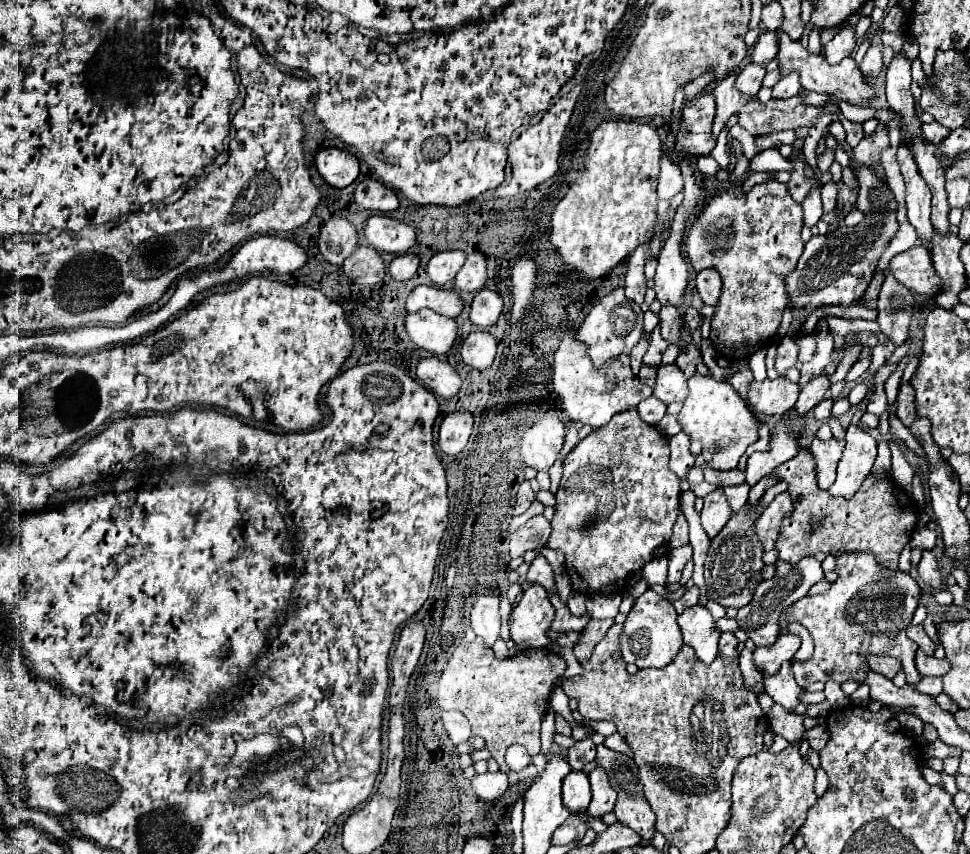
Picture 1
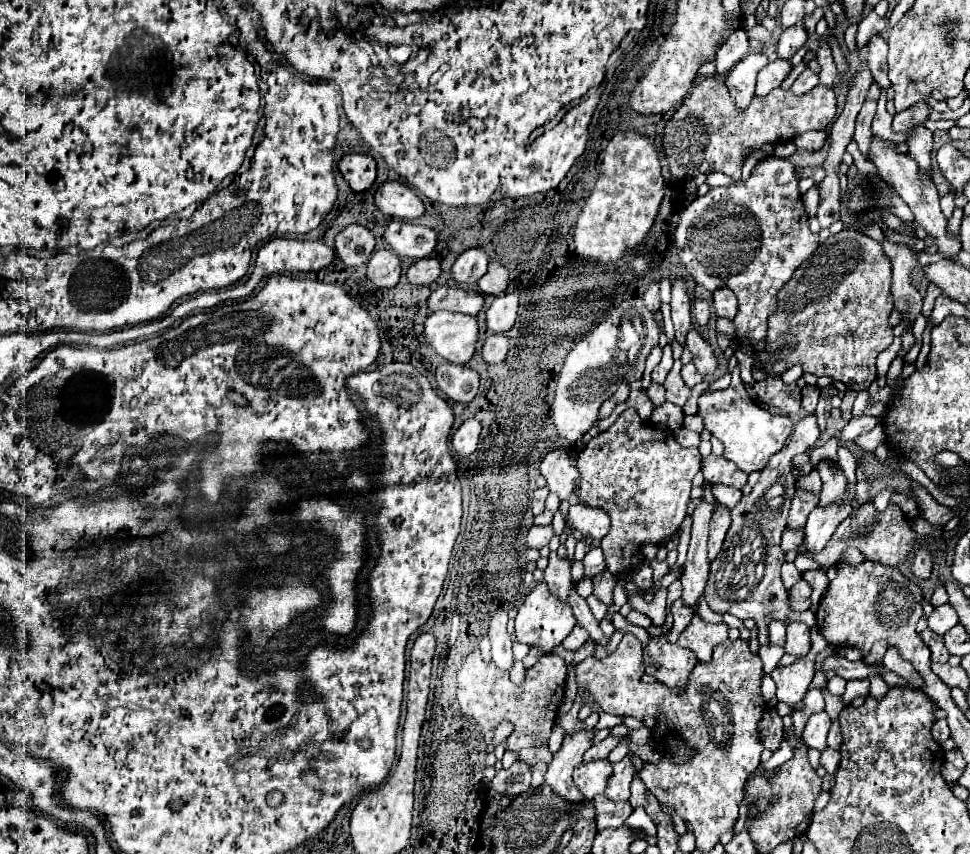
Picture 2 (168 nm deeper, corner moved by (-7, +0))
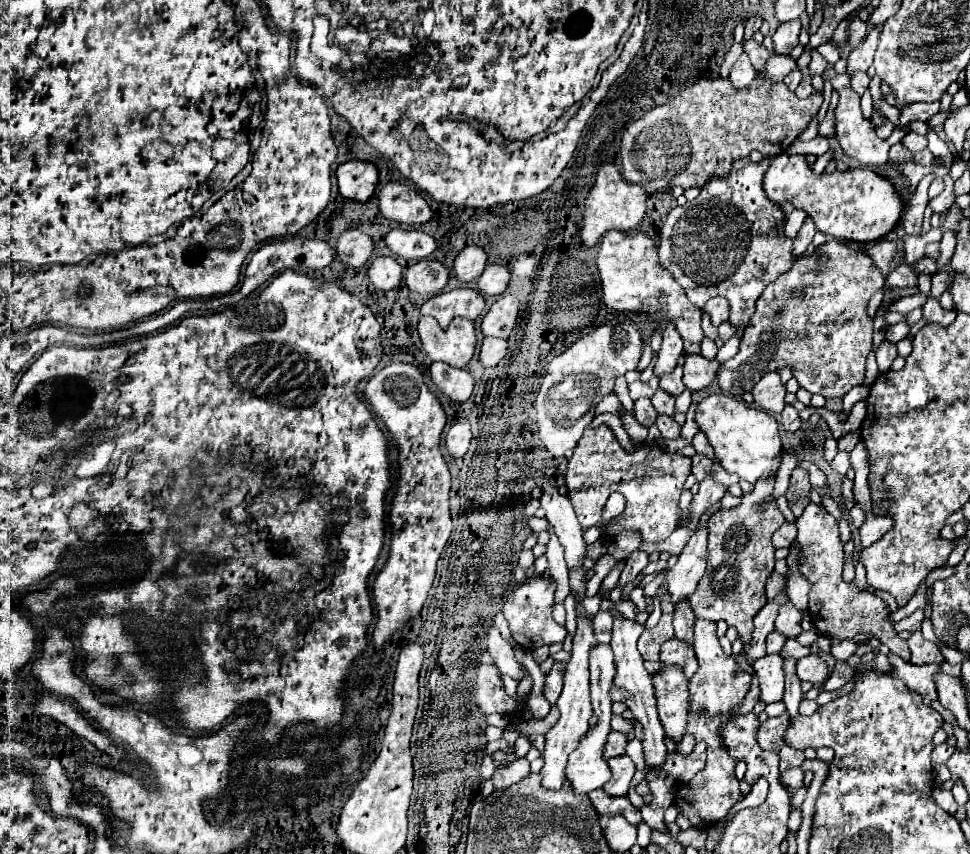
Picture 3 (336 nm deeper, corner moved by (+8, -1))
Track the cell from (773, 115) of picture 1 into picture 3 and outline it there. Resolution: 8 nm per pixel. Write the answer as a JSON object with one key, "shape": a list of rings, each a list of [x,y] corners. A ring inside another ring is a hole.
{"shape":[[[698,79],[694,85],[682,89],[664,105],[650,109],[628,127],[624,133],[624,145],[620,145],[620,155],[624,151],[624,179],[630,183],[640,183],[642,187],[654,179],[666,179],[672,185],[680,185],[684,189],[702,187],[712,177],[728,177],[732,163],[736,159],[748,157],[754,149],[758,149],[764,157],[784,153],[808,127],[820,105],[822,95],[812,93],[806,99],[798,99],[796,93],[788,91],[784,83],[754,79],[748,87],[734,89],[728,79]]]}

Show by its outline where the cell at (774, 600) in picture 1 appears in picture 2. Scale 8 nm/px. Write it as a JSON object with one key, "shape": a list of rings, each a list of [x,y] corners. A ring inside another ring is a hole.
{"shape":[[[771,622],[771,626],[769,626],[769,642],[783,646],[783,642],[785,642],[785,624],[783,622]]]}

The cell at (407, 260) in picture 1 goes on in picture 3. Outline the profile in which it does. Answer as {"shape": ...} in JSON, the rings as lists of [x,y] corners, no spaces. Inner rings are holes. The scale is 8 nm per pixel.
{"shape":[[[424,259],[406,267],[404,283],[414,293],[436,295],[448,283],[448,269],[434,259]]]}

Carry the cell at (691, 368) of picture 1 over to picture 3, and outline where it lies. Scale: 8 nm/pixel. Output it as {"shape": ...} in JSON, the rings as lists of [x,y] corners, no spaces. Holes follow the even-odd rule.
{"shape":[[[676,367],[672,373],[660,377],[660,387],[672,395],[680,395],[684,391],[682,383],[682,367]]]}

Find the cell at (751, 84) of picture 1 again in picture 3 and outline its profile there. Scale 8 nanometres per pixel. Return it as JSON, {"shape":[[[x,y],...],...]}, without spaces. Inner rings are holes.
{"shape":[[[772,55],[764,69],[756,73],[756,79],[768,79],[768,81],[782,81],[792,69],[796,69],[796,61],[790,55]]]}

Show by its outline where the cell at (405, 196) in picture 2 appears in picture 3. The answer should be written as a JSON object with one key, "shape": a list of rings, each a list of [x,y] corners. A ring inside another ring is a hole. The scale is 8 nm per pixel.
{"shape":[[[386,183],[378,193],[378,209],[386,219],[420,225],[432,217],[428,203],[408,185]]]}

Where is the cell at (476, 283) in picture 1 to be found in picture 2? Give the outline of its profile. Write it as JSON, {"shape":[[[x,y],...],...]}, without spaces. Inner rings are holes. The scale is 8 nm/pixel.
{"shape":[[[491,260],[489,262],[489,272],[479,280],[477,286],[479,286],[481,294],[499,296],[499,294],[507,292],[507,288],[509,288],[509,270],[503,264]]]}

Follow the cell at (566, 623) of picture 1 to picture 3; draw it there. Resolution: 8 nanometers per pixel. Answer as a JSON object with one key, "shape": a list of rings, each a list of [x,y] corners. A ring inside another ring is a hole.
{"shape":[[[616,563],[616,567],[610,571],[610,575],[602,581],[602,593],[604,595],[608,595],[616,585],[618,585],[618,577],[620,577],[620,573],[622,573],[622,569],[624,569],[624,563]]]}

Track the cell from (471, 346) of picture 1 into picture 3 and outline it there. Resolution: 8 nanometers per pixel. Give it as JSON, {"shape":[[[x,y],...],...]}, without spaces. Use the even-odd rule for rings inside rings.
{"shape":[[[484,337],[482,347],[480,347],[480,363],[484,367],[498,365],[500,359],[504,359],[508,351],[508,341],[506,339],[496,339],[496,337]]]}

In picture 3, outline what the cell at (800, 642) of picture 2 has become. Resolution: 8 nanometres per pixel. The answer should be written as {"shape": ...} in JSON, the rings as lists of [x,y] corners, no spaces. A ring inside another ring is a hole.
{"shape":[[[788,603],[788,607],[782,607],[776,619],[776,631],[782,633],[784,637],[798,637],[802,633],[800,629],[800,621],[802,621],[804,613],[798,611],[792,603]]]}

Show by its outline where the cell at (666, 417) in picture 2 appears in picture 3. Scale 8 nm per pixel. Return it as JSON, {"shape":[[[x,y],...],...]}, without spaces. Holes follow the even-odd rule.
{"shape":[[[658,415],[656,417],[656,427],[660,429],[664,439],[676,439],[680,435],[680,425],[668,415]]]}

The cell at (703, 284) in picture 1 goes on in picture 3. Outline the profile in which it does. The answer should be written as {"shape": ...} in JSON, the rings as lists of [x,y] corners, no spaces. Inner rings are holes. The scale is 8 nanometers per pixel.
{"shape":[[[714,297],[714,299],[710,299],[710,301],[704,305],[702,311],[708,313],[710,319],[712,319],[712,325],[718,327],[720,323],[728,321],[728,311],[730,311],[730,307],[728,307],[728,301],[726,301],[724,297]]]}

